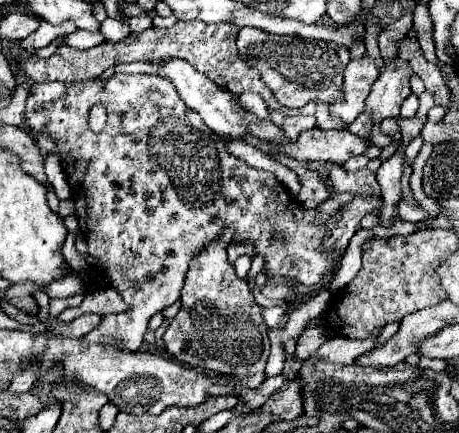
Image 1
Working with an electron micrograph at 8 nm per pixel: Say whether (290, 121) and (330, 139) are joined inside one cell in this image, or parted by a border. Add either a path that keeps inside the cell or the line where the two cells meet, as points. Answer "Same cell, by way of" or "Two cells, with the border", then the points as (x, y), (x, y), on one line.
Two cells, with the border (290, 142), (298, 142), (299, 136), (301, 136), (303, 132), (314, 130), (316, 127)

